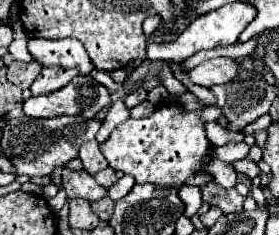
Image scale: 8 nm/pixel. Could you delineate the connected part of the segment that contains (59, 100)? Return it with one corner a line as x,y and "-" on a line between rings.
90,75
74,77
60,91
30,97
24,101
24,113
28,117
60,117
82,115
92,119
98,111
110,105
110,91
94,81

